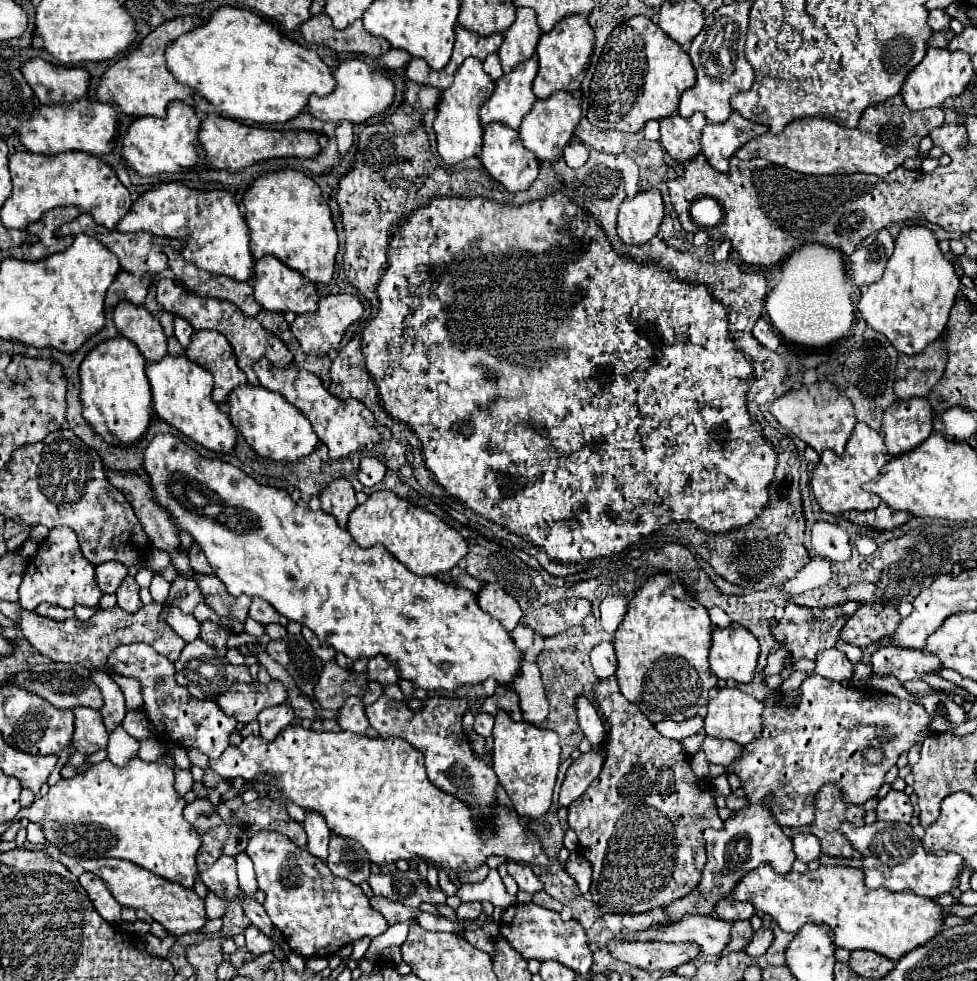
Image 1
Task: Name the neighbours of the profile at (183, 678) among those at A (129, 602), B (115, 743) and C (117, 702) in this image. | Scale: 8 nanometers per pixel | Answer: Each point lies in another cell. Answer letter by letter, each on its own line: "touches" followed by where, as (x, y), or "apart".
A: apart
B: apart
C: apart

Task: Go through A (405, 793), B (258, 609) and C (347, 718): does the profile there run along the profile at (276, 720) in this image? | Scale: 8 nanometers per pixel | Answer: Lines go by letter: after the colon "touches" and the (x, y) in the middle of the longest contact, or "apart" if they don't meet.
A: touches (278, 734)
B: apart
C: apart

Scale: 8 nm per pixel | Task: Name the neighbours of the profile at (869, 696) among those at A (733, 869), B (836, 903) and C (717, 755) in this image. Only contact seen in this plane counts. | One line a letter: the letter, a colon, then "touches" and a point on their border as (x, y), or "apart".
A: touches (773, 814)
B: apart
C: touches (736, 758)

